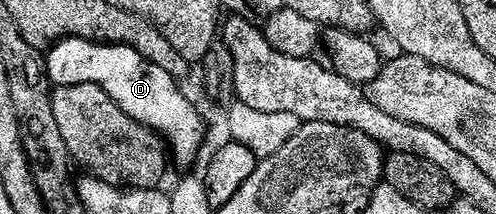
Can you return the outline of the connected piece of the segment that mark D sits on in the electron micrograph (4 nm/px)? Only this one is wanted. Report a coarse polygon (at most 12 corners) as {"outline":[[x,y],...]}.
{"outline":[[64,38],[54,86],[96,84],[182,162],[202,118],[179,83],[127,46]]}

